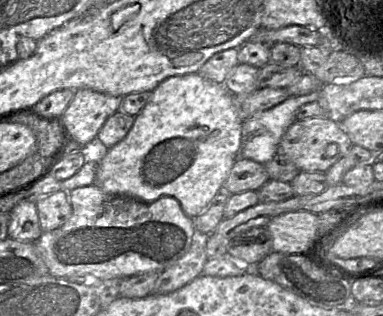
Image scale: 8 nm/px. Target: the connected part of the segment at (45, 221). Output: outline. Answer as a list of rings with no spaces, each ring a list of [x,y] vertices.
[[[60,190],[35,201],[39,225],[43,232],[61,227],[71,216],[68,192]]]

